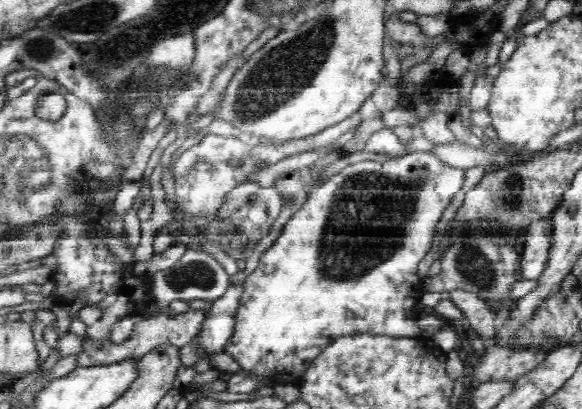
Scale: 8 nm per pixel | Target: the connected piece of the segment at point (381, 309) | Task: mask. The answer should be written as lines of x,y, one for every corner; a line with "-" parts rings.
416,152
398,156
387,162
380,163
374,161
358,162
342,168
338,174
328,178
322,186
318,186
310,198
301,207
297,208
290,220
281,231
280,237
262,253
255,270
249,274
244,282
243,291
238,310
235,312
235,330
231,333
227,345
223,347
223,352
236,359
236,362
243,370
250,373
262,375
269,378
274,383
292,384
299,386
301,376
308,370
310,363
327,347
341,336
351,334
368,333
376,335
394,336
394,338
404,338
404,336
418,336
420,327
416,318
416,306
420,304
420,290
418,284
424,284
424,280
418,278
416,270
420,260
430,252
432,240
436,233
436,226
440,221
444,209
453,202
461,193
465,181
465,171
452,168
448,164
440,161
440,157
432,155
432,152

